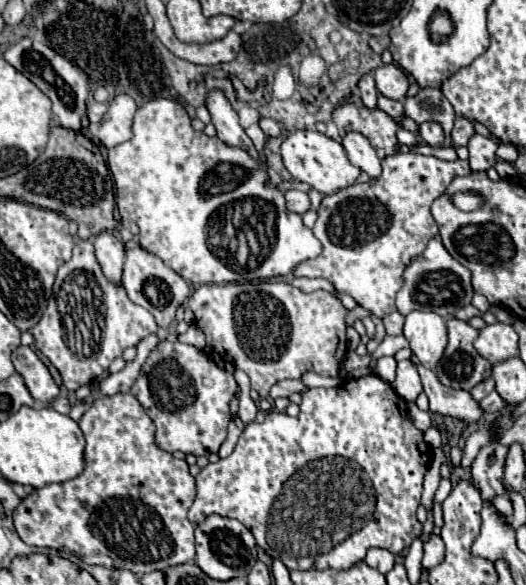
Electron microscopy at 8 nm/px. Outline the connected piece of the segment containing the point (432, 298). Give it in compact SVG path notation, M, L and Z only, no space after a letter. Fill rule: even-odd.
M434 237L428 243L426 251L420 257L416 257L410 263L410 267L404 271L404 285L398 291L396 307L404 315L414 309L430 309L430 311L438 313L440 317L448 319L458 309L470 305L472 295L474 295L474 289L470 283L470 271L462 263L458 263L454 257L450 257L450 253L442 245L442 241L438 237Z

